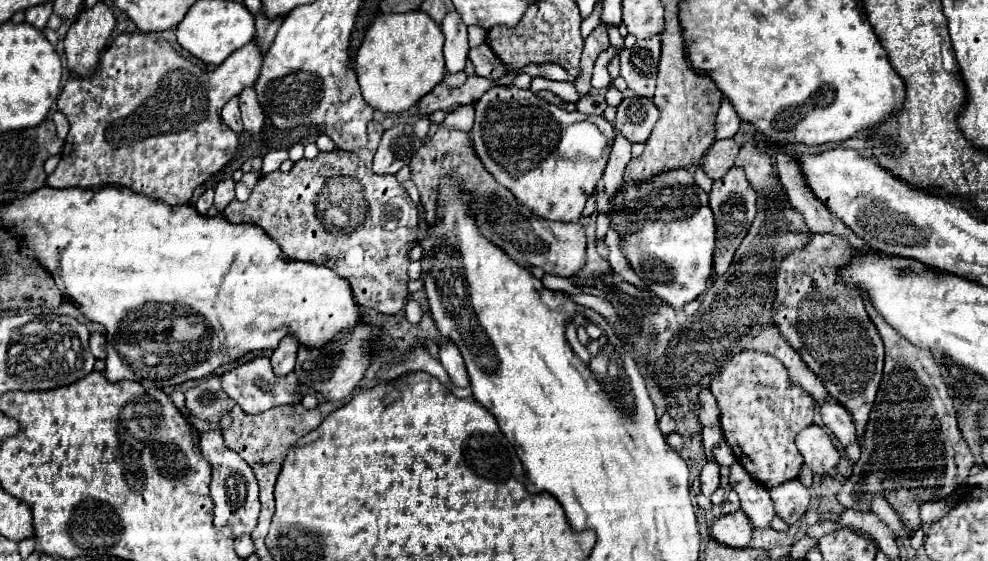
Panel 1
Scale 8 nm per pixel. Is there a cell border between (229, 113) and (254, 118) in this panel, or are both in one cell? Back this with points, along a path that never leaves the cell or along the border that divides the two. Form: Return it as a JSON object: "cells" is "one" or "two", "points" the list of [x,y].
{"cells":"two","points":[[239,96],[243,132]]}

